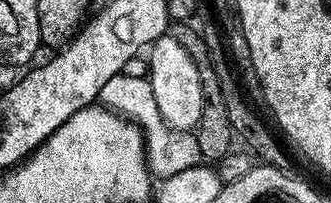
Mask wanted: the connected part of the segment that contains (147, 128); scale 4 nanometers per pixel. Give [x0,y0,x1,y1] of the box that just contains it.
[99,71,202,180]

